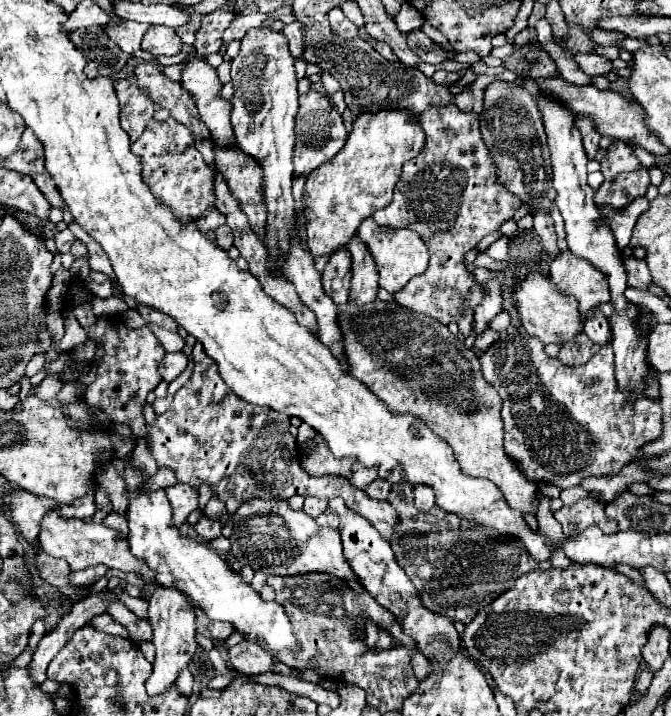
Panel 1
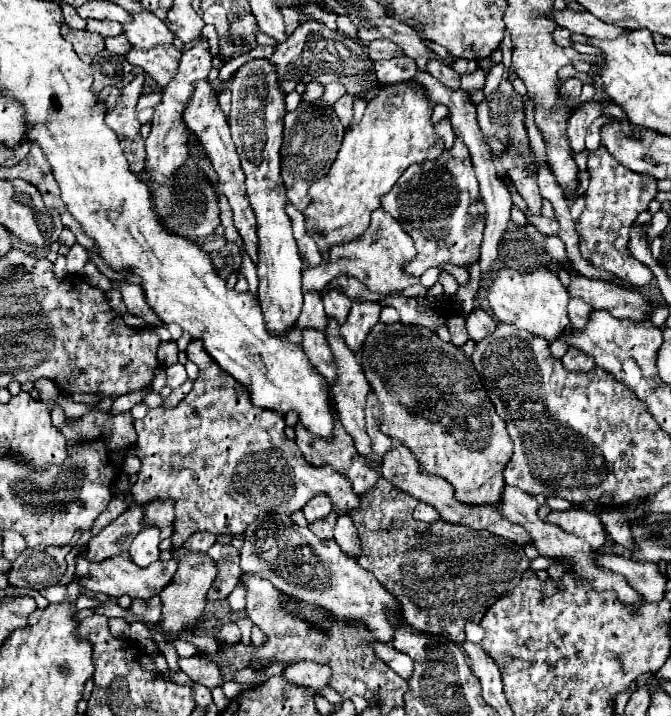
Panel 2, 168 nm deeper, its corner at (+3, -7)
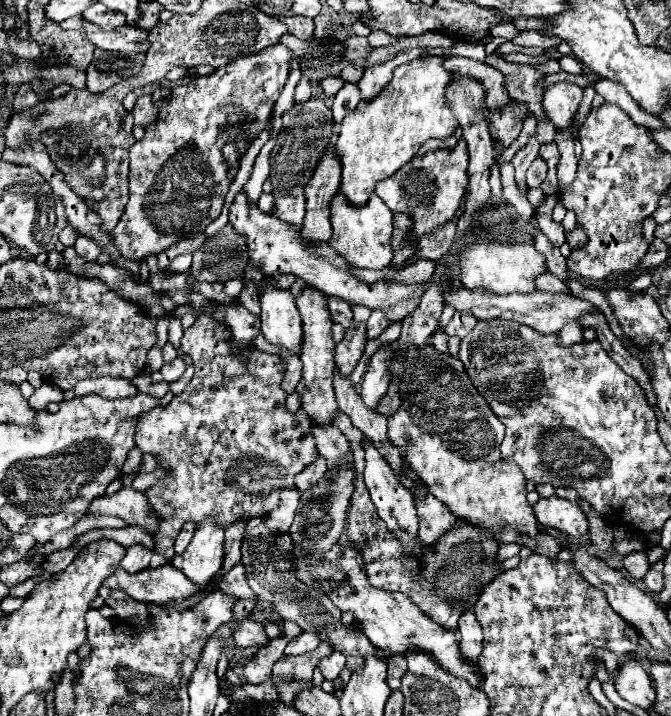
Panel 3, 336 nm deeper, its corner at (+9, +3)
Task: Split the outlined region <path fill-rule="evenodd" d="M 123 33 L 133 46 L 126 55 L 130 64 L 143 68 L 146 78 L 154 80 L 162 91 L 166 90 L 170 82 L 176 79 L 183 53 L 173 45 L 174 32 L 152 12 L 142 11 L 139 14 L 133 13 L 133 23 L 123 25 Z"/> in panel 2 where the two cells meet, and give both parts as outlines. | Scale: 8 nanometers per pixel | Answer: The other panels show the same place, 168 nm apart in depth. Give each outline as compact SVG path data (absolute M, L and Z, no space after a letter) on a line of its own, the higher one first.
M152 12L133 13L133 23L123 25L127 40L138 51L149 51L164 44L173 45L174 32Z
M164 44L149 51L131 49L126 57L133 66L143 68L146 78L154 80L163 91L176 79L182 53L174 45Z

